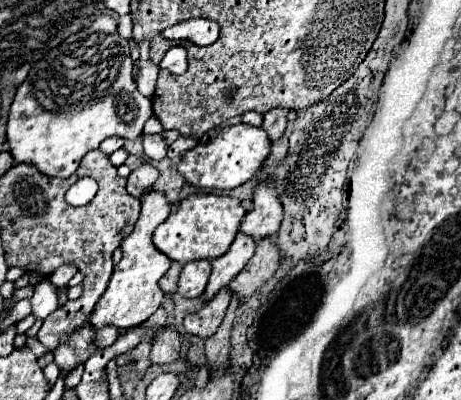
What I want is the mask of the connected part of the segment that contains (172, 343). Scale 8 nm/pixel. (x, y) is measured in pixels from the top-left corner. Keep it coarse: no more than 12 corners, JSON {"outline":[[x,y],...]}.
{"outline":[[161,329],[151,347],[151,361],[167,365],[179,359],[181,337]]}

